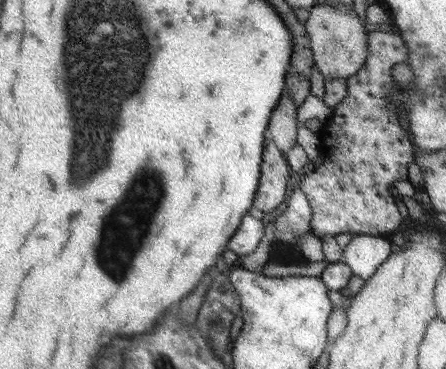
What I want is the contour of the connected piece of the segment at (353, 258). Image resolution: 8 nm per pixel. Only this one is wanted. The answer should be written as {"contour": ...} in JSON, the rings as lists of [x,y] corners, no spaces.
{"contour":[[[367,234],[353,235],[343,249],[343,261],[352,274],[362,280],[369,280],[391,255],[387,237]]]}

